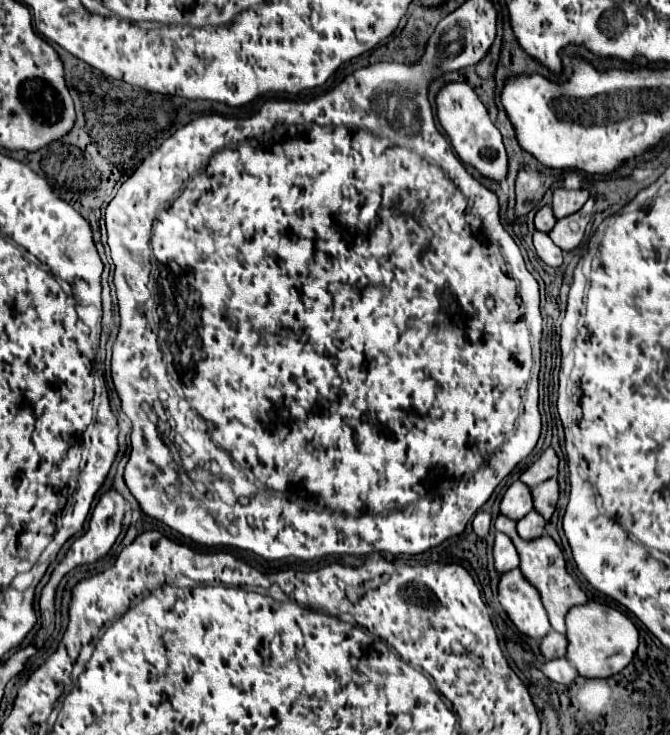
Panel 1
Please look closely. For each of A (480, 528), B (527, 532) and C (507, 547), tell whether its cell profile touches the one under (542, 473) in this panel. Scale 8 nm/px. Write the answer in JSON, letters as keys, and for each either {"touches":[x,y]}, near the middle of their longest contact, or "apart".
{"A":"apart","B":"apart","C":"apart"}

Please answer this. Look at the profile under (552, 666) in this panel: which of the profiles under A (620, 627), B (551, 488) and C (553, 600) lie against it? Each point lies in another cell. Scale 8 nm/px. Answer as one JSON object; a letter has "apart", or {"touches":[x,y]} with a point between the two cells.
{"A":{"touches":[573,664]},"B":"apart","C":"apart"}

